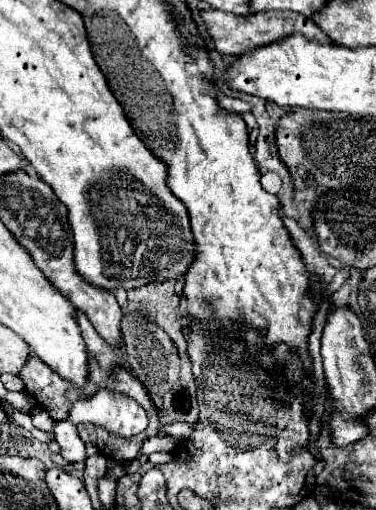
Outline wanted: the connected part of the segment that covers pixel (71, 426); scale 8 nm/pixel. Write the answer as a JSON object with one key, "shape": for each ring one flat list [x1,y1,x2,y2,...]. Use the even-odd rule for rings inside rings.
{"shape":[[69,418,55,422,53,434,55,434,57,444,61,446,61,456,65,460,79,462,79,460,85,460,87,458,85,444,83,444,83,440,77,434,77,424,75,422,71,422]]}

